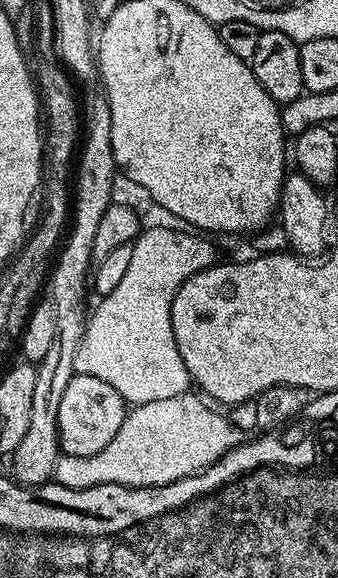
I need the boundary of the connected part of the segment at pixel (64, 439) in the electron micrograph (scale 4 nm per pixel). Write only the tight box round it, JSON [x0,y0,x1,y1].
[59,374,126,456]

